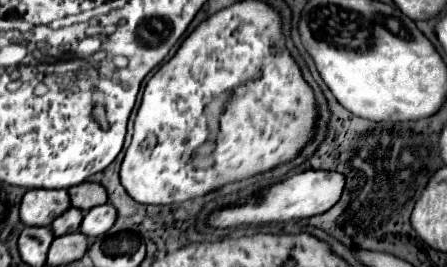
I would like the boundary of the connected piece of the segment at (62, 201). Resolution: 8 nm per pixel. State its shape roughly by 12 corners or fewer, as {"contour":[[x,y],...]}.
{"contour":[[29,190],[25,226],[51,226],[69,208],[67,190]]}

